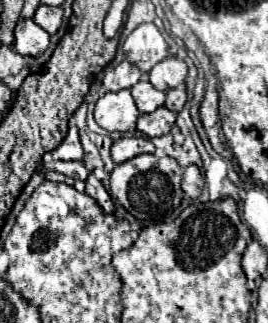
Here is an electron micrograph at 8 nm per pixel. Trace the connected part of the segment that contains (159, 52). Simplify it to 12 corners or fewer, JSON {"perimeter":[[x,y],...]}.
{"perimeter":[[155,24],[137,26],[123,42],[143,74],[169,56]]}

